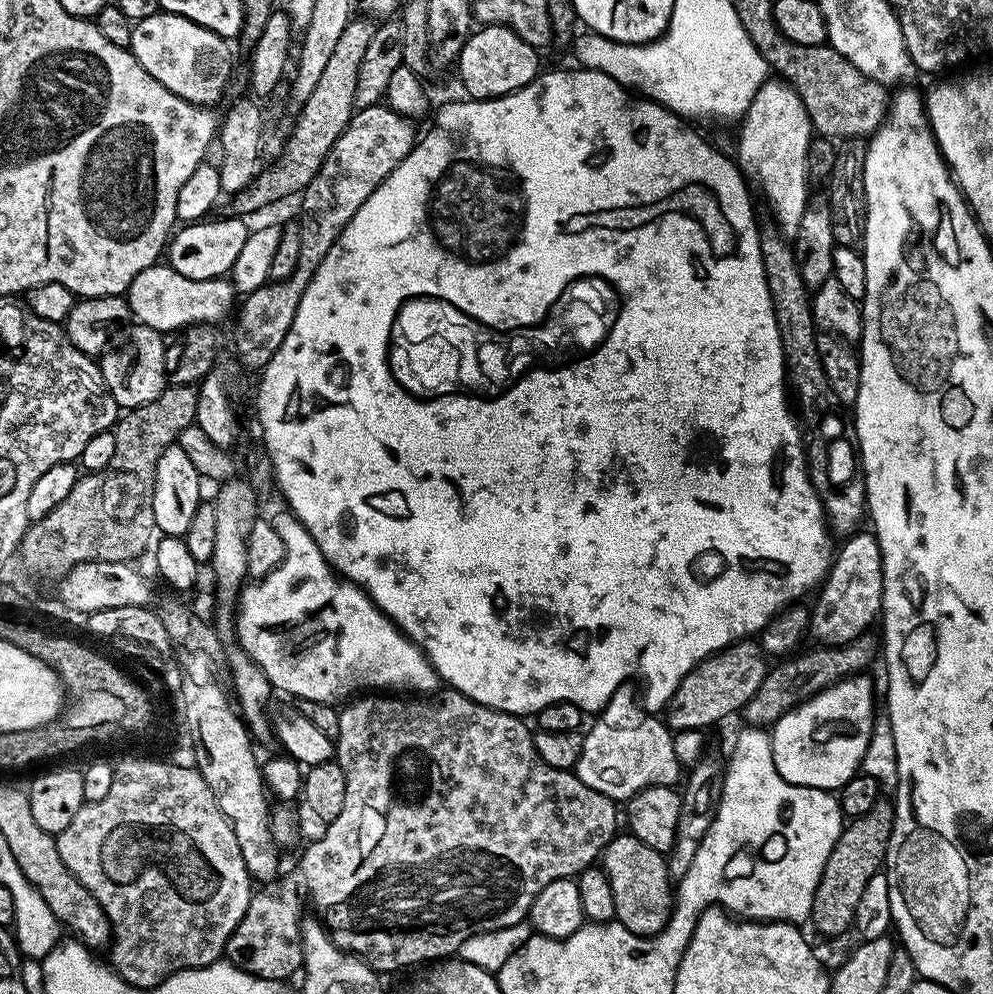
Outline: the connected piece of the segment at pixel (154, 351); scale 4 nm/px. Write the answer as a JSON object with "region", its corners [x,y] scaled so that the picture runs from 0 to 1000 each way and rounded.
{"region":[[[140,324],[134,325],[128,334],[129,346],[106,353],[99,362],[105,387],[111,392],[121,412],[147,408],[147,404],[155,404],[155,400],[159,400],[170,389],[165,355],[167,342],[163,335]]]}

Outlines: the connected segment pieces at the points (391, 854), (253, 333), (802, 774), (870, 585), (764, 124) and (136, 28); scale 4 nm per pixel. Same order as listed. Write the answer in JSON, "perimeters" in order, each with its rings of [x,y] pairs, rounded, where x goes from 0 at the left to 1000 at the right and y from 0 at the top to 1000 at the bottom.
{"perimeters":[[[[440,694],[422,702],[404,702],[399,698],[367,698],[347,707],[341,717],[336,764],[348,779],[348,808],[344,811],[344,819],[329,826],[327,833],[330,834],[307,855],[302,865],[302,881],[306,884],[307,895],[314,900],[314,909],[319,918],[317,921],[330,935],[334,947],[346,958],[370,966],[380,979],[399,978],[414,970],[442,968],[462,959],[465,948],[477,940],[529,929],[536,916],[538,903],[542,903],[545,895],[554,891],[554,887],[579,883],[589,873],[597,872],[605,864],[616,842],[621,840],[621,806],[610,799],[594,795],[594,791],[583,785],[579,776],[550,771],[536,745],[537,733],[532,733],[525,721],[517,720],[514,716],[485,710],[458,694]]],[[[387,103],[360,109],[355,113],[348,131],[344,131],[340,143],[336,143],[332,155],[328,155],[320,175],[316,175],[312,187],[308,187],[301,198],[302,218],[300,218],[300,224],[304,244],[300,268],[296,268],[296,276],[292,276],[292,280],[287,282],[265,286],[260,292],[249,295],[245,299],[246,307],[243,308],[242,315],[240,315],[241,310],[237,315],[237,318],[239,317],[238,354],[248,369],[264,372],[270,367],[272,360],[276,360],[280,348],[284,348],[284,344],[296,324],[296,316],[300,316],[300,304],[304,300],[308,288],[312,288],[320,268],[324,268],[324,260],[328,260],[328,256],[332,256],[332,247],[336,247],[336,243],[340,243],[344,231],[352,223],[352,219],[356,219],[356,215],[361,215],[365,203],[369,203],[369,199],[373,199],[373,195],[377,195],[381,186],[415,154],[415,149],[421,140],[421,132],[419,133],[419,129],[415,125],[418,124],[412,118],[401,115]]],[[[863,678],[836,689],[776,729],[779,771],[783,771],[783,779],[788,779],[792,787],[813,793],[845,795],[867,776],[872,751],[878,741],[878,715],[882,712],[878,688],[872,681]]],[[[877,533],[859,536],[845,548],[838,569],[824,593],[826,601],[817,609],[816,640],[830,650],[855,648],[860,642],[871,639],[878,627],[883,627],[890,611],[890,574],[888,549]]],[[[774,78],[763,95],[759,95],[745,127],[744,168],[758,186],[765,188],[785,236],[801,239],[804,227],[808,227],[808,215],[812,215],[816,204],[814,152],[820,140],[816,115],[810,110],[808,99],[793,82]]],[[[164,10],[156,12],[151,18],[138,20],[133,26],[133,57],[140,62],[167,91],[179,95],[188,105],[213,107],[213,104],[226,93],[230,79],[234,76],[234,52],[230,49],[231,41],[227,37],[216,34],[216,30],[207,30],[187,18],[177,16],[174,12]]]]}

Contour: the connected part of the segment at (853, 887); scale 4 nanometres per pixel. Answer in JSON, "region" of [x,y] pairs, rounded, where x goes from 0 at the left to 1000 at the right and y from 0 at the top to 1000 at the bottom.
{"region":[[[887,803],[880,807],[876,819],[863,821],[847,837],[822,892],[816,930],[830,942],[846,942],[862,929],[862,912],[866,906],[872,887],[891,872],[894,863],[894,848],[900,831],[902,814],[899,806]]]}

